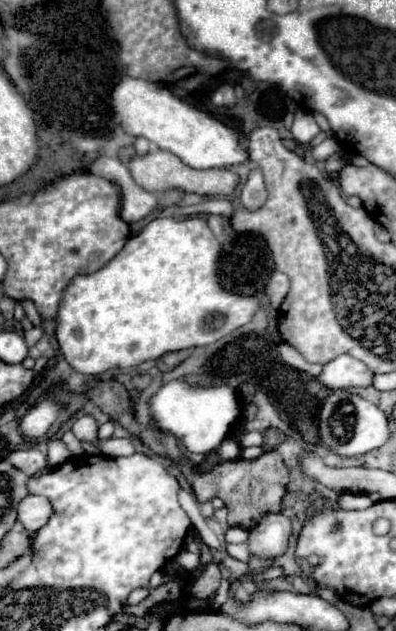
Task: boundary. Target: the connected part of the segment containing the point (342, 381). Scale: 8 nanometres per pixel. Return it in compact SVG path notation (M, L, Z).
M339 356L333 362L325 364L323 372L317 376L321 384L325 384L331 390L337 388L367 388L373 384L373 372L359 360L351 356Z

